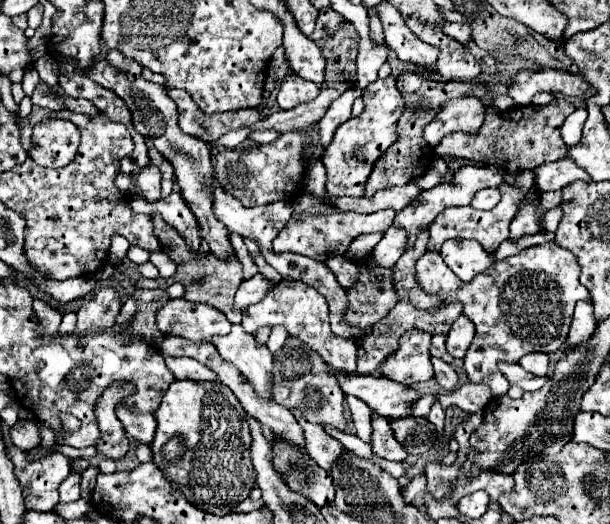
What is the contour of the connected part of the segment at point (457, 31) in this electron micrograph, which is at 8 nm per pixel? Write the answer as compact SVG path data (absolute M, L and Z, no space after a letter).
M446 22L446 24L442 24L442 30L446 30L448 36L452 36L454 40L458 40L460 44L466 44L470 40L470 26L468 24Z

